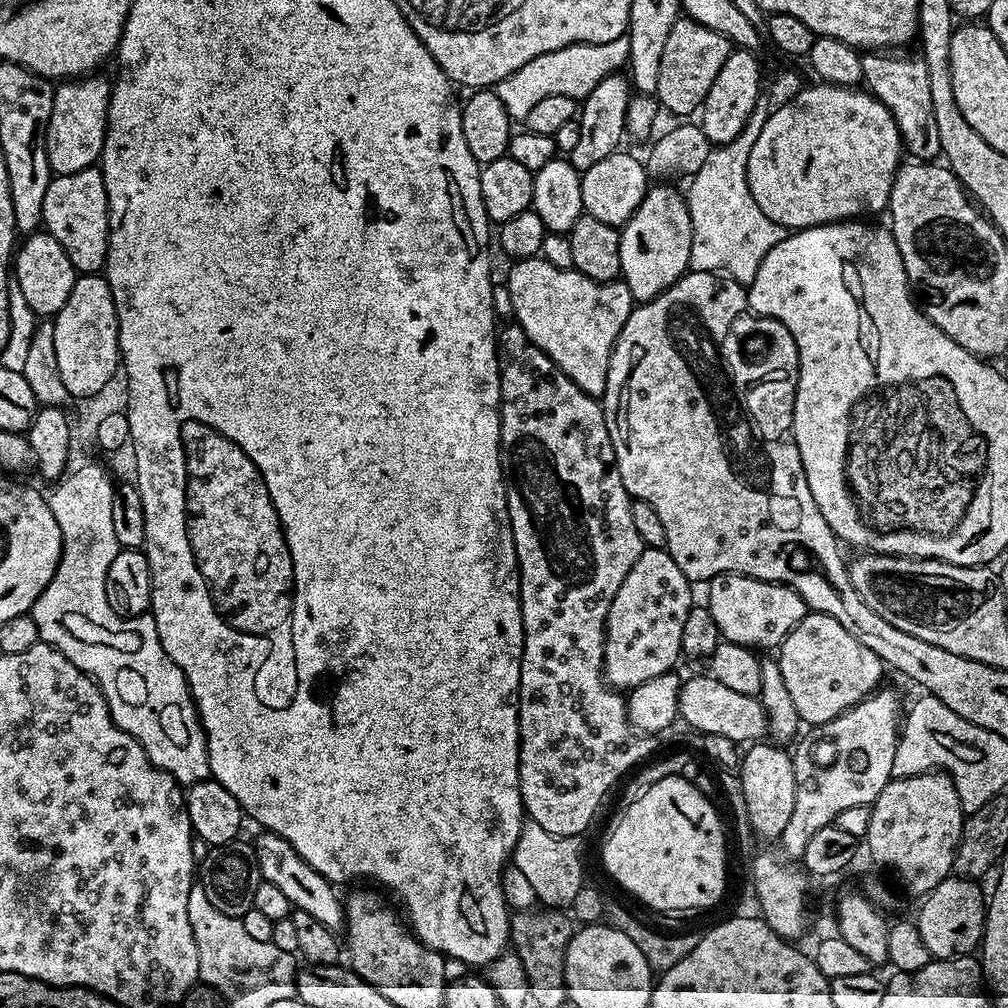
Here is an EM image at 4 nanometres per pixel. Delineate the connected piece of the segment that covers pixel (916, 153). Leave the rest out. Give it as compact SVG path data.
M868 50L860 57L863 83L866 85L867 91L871 92L877 100L881 100L886 106L886 110L890 110L890 114L900 131L903 151L907 155L909 152L912 155L909 157L920 162L935 161L941 155L941 151L938 142L938 126L934 119L934 101L930 98L930 77L926 74L926 62L923 55L918 54L918 62L912 66L894 66L894 64L878 60L878 58L884 58L884 50Z

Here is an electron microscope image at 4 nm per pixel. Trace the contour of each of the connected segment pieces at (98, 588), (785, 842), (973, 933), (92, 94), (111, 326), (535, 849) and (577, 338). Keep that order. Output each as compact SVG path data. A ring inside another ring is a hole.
M93 462L81 471L67 473L53 487L56 489L52 496L50 492L47 502L64 539L64 553L60 556L56 576L46 590L42 590L30 615L38 626L41 641L58 649L67 660L74 662L74 666L78 666L78 670L87 672L99 684L112 720L123 732L140 741L153 766L169 772L181 786L191 786L199 780L209 779L212 771L206 758L204 727L200 724L186 678L166 650L162 650L151 614L119 616L106 598L106 574L110 570L110 562L114 562L122 551L118 538L114 538L114 521L110 515L115 506L113 487L114 480L108 477L107 470L99 462Z
M884 686L838 718L809 727L808 733L805 731L795 741L796 752L791 753L794 810L778 841L779 851L785 857L803 857L814 833L833 823L842 810L849 806L870 806L878 794L882 794L889 780L893 779L894 750L901 716L899 698Z
M949 875L934 890L923 897L920 917L915 924L926 944L929 957L938 960L952 960L956 956L967 956L981 947L984 939L984 918L986 896L980 893L981 885L974 880L963 880L961 876Z
M100 75L69 78L55 85L44 145L48 165L57 176L86 170L100 159L108 125L108 100L112 97L110 80Z
M77 275L74 290L70 290L70 298L66 298L66 306L56 312L52 324L58 373L62 376L66 390L72 398L97 394L114 374L115 368L122 363L118 318L107 275Z
M531 822L522 826L516 849L512 852L511 863L516 864L530 882L530 886L534 886L534 894L541 905L557 910L567 909L574 894L578 894L578 890L585 887L580 842L580 836L555 836Z
M540 256L517 260L508 272L512 316L520 329L586 394L603 397L610 358L634 301L623 279L598 282L575 268L550 266Z

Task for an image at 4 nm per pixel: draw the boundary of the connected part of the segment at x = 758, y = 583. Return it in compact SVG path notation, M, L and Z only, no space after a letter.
M727 572L709 580L710 602L706 609L707 619L724 640L741 644L753 650L775 649L802 622L810 609L808 603L790 586L775 584L769 580L750 578Z

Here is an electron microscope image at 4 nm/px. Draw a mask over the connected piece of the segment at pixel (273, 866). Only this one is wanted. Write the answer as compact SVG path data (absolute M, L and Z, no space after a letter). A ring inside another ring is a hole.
M267 830L261 831L259 834L261 836L254 840L254 847L261 880L270 882L275 888L282 890L282 894L286 894L286 898L290 898L295 911L311 914L317 922L322 922L322 926L339 933L345 927L345 923L344 905L341 897L336 897L337 889L325 876L318 874L318 870L311 868L300 857L298 850L294 850L294 846L290 846L290 842L286 842L286 838Z

